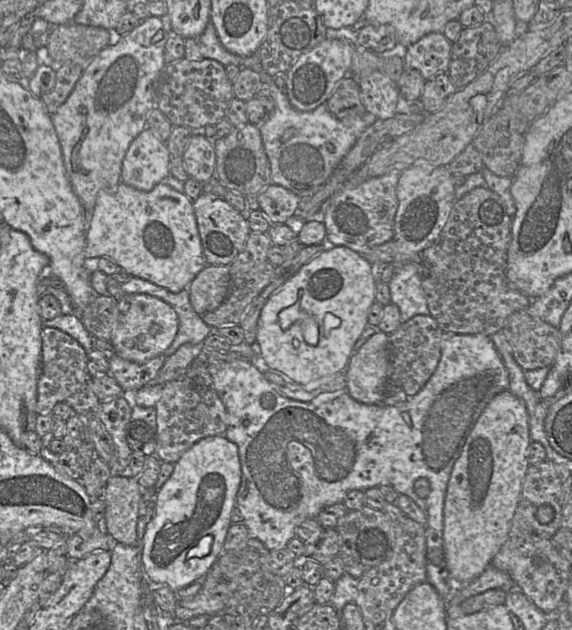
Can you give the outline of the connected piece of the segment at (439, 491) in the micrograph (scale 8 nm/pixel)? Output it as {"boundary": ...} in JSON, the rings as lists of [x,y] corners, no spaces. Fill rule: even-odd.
{"boundary":[[[444,332],[441,337],[441,356],[437,367],[426,384],[419,392],[407,399],[405,402],[395,406],[386,404],[362,404],[353,399],[346,390],[324,392],[308,402],[292,400],[281,395],[268,379],[250,359],[236,359],[233,362],[220,365],[207,365],[208,373],[212,378],[212,387],[222,400],[227,412],[227,429],[225,437],[235,443],[238,447],[239,459],[242,469],[241,483],[236,496],[236,503],[243,517],[243,523],[248,528],[249,538],[259,540],[269,550],[280,550],[287,547],[288,542],[295,537],[294,528],[306,519],[316,519],[318,514],[326,507],[336,503],[343,503],[347,494],[352,490],[366,491],[369,488],[380,485],[392,486],[398,494],[404,494],[411,498],[418,507],[427,515],[425,526],[426,538],[426,581],[430,583],[441,597],[446,601],[450,599],[454,591],[454,579],[450,577],[446,566],[443,542],[444,528],[444,501],[448,486],[448,481],[453,466],[459,457],[466,439],[474,427],[479,416],[497,394],[509,390],[509,374],[490,336],[483,334],[457,334]],[[419,478],[429,481],[430,492],[425,499],[427,510],[424,508],[420,497],[414,491],[414,483]]]}

